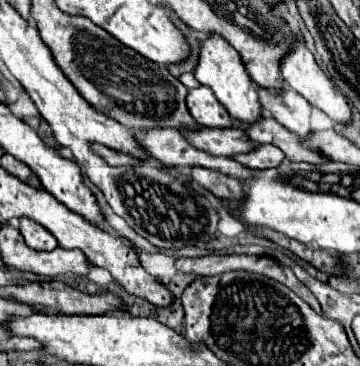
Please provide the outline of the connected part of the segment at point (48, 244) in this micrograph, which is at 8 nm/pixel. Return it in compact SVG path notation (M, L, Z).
M23 218L19 222L21 222L19 232L25 238L27 246L31 246L33 250L53 250L53 248L57 248L57 240L53 238L53 234L47 228L43 228L41 224L37 224L29 218Z

